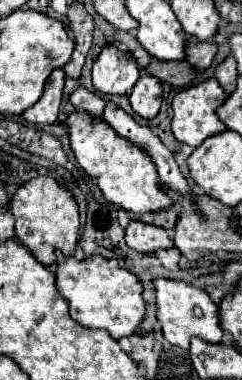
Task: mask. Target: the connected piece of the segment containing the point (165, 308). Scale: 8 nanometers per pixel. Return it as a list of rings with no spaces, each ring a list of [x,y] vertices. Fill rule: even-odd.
[[[154,278],[152,284],[154,284],[156,296],[158,296],[156,318],[162,326],[164,338],[170,344],[188,350],[192,336],[198,336],[198,338],[202,338],[206,342],[214,342],[214,344],[222,342],[224,332],[220,330],[220,324],[218,324],[218,306],[212,302],[212,298],[208,296],[206,290],[192,286],[188,282],[182,282],[182,280],[170,280],[170,278]]]

